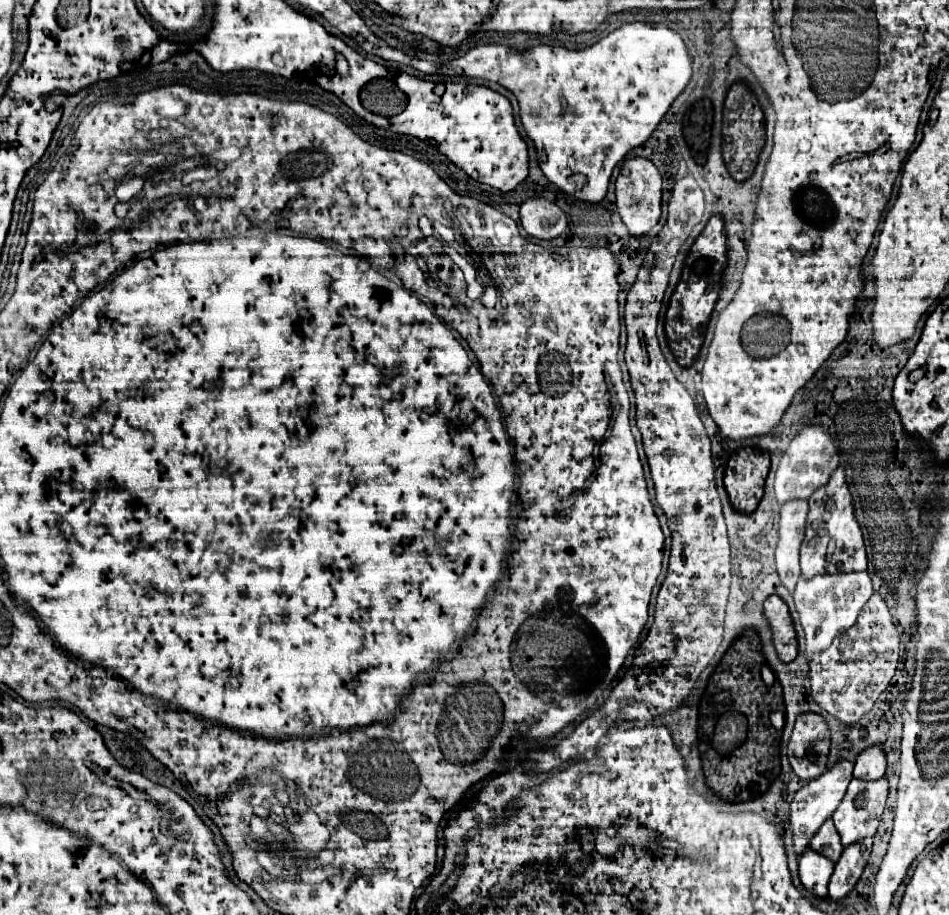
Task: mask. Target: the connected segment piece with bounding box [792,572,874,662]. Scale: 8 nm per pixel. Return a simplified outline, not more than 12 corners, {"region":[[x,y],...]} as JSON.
{"region":[[866,572],[800,578],[792,594],[806,658],[856,624]]}

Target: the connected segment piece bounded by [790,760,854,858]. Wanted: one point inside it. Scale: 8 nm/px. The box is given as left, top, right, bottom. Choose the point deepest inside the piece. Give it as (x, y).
(812, 805)

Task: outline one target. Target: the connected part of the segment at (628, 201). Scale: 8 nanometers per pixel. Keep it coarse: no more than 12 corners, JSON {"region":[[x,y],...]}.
{"region":[[630,158],[616,178],[616,206],[630,234],[660,220],[662,176]]}

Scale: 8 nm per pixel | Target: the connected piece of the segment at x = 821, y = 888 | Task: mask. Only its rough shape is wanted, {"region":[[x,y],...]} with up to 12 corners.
{"region":[[808,848],[800,858],[800,882],[818,898],[828,896],[830,860]]}

